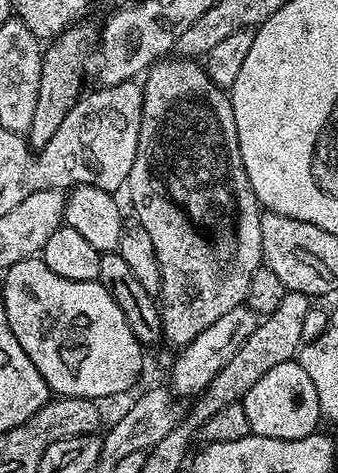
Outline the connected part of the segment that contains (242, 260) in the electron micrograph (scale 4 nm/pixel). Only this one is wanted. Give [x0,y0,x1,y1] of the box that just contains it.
[125,55,263,347]

